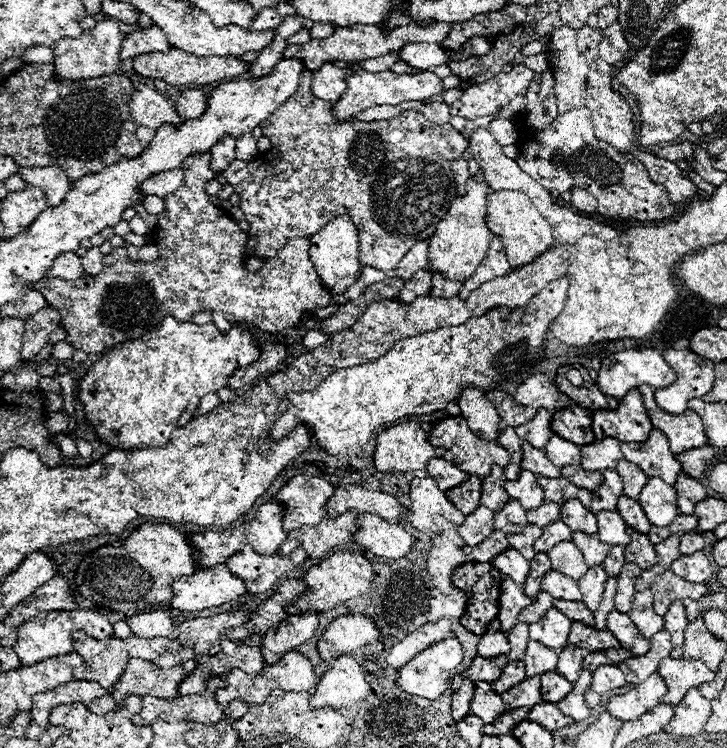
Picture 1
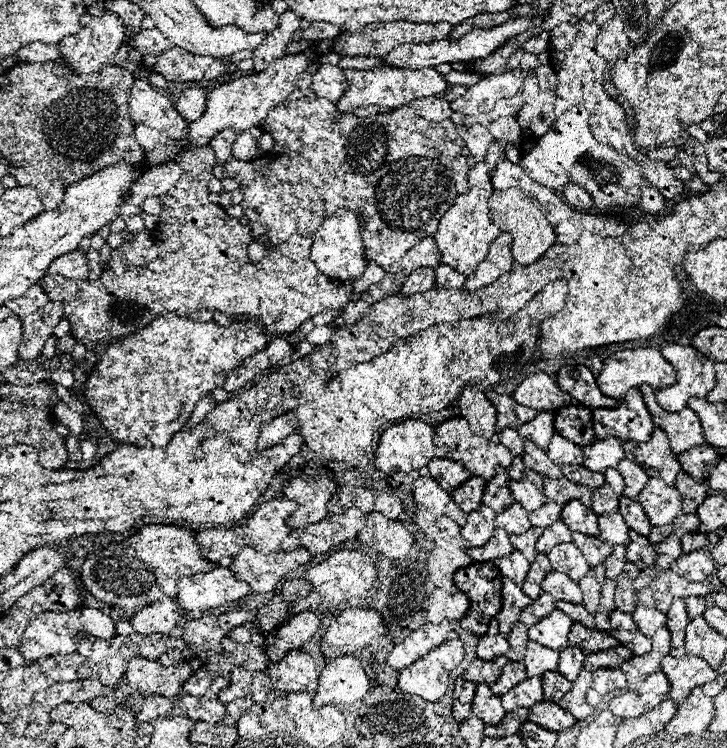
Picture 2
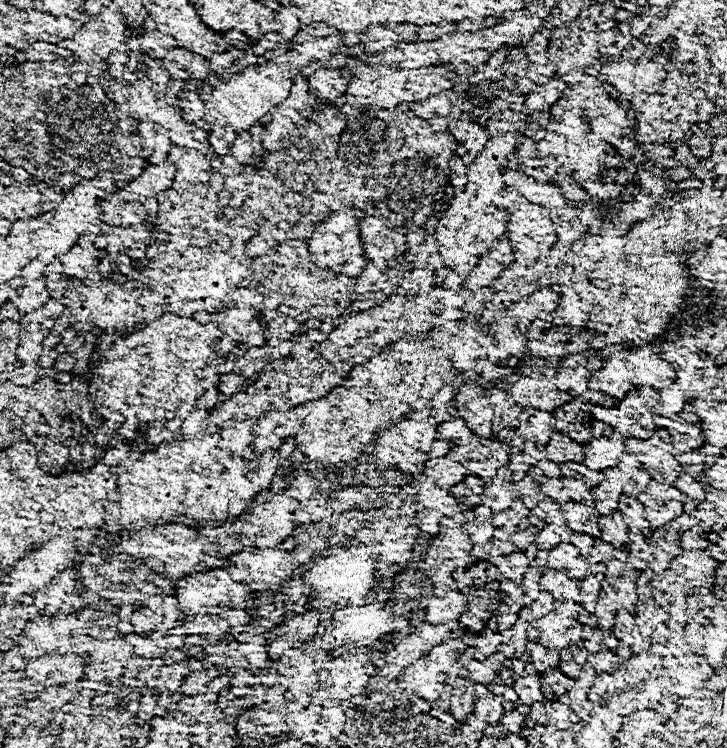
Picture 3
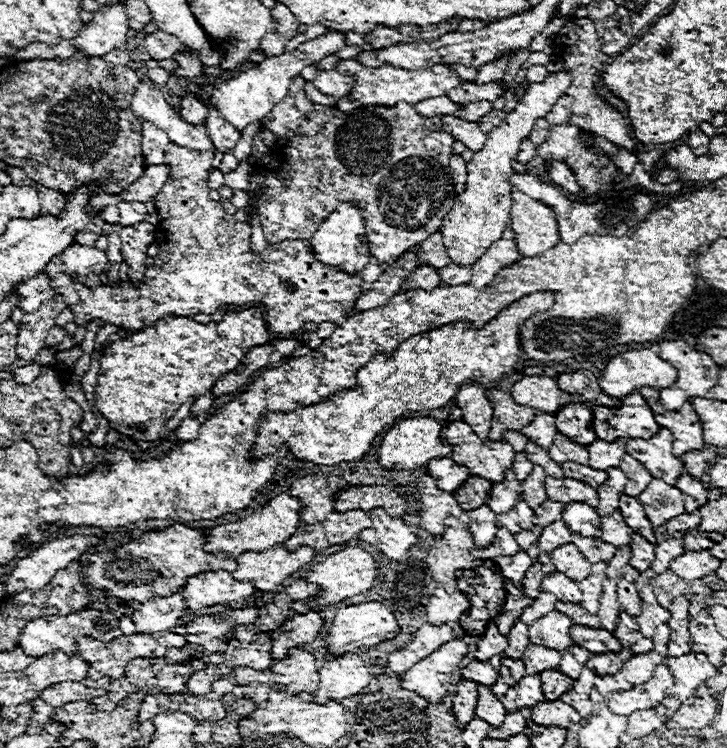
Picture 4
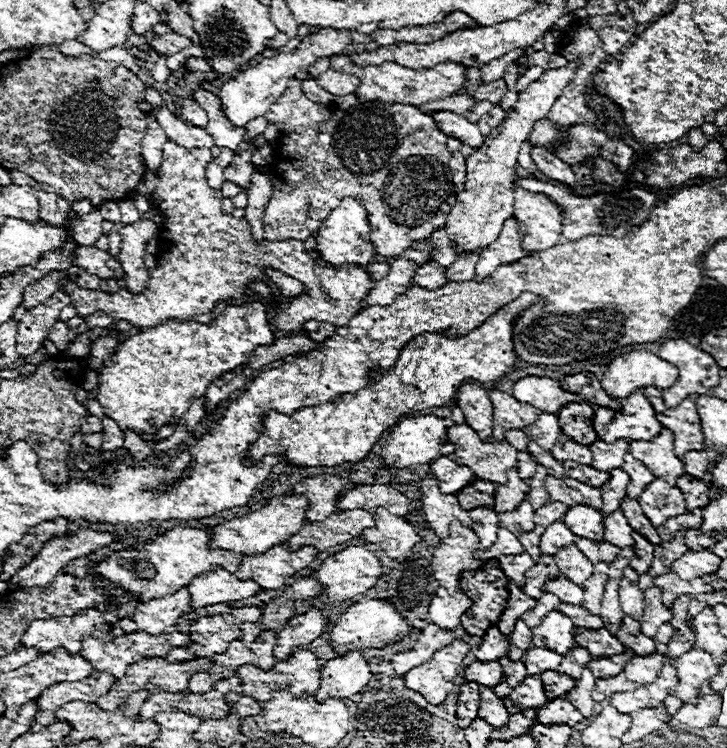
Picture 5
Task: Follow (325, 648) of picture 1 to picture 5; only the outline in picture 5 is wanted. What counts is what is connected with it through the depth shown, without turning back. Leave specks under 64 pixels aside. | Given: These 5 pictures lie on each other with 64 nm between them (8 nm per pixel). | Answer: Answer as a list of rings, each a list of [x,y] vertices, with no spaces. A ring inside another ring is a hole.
[[[364,598],[362,602],[356,602],[342,610],[332,624],[330,630],[330,646],[336,654],[346,654],[350,650],[366,650],[366,648],[382,648],[386,644],[392,644],[406,634],[410,634],[408,622],[400,616],[400,612],[386,600],[368,600]]]

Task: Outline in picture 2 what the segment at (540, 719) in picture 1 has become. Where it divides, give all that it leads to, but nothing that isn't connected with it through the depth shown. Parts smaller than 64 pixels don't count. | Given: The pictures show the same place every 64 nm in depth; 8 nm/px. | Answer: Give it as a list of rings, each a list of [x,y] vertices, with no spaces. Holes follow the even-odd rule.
[[[538,702],[534,708],[528,708],[528,720],[534,720],[538,724],[542,724],[544,728],[554,728],[564,730],[570,728],[576,720],[574,716],[570,716],[568,712],[562,712],[562,708],[558,708],[558,704],[554,706],[546,706],[548,702]]]

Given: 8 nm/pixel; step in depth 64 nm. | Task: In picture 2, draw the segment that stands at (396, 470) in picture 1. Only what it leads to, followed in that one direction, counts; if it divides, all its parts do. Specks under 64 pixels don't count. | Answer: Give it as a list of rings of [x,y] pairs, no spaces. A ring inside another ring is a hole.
[[[408,420],[386,428],[378,436],[376,468],[382,472],[420,470],[432,458],[442,458],[448,450],[432,442],[432,428],[422,420]]]

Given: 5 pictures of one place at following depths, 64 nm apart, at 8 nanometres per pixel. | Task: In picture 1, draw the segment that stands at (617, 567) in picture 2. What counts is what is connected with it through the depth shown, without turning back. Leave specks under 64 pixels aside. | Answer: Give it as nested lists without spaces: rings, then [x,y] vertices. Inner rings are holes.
[[[612,546],[610,554],[608,554],[606,560],[602,562],[602,568],[606,570],[608,576],[614,576],[614,578],[616,578],[624,564],[626,564],[626,560],[624,560],[624,546]]]

